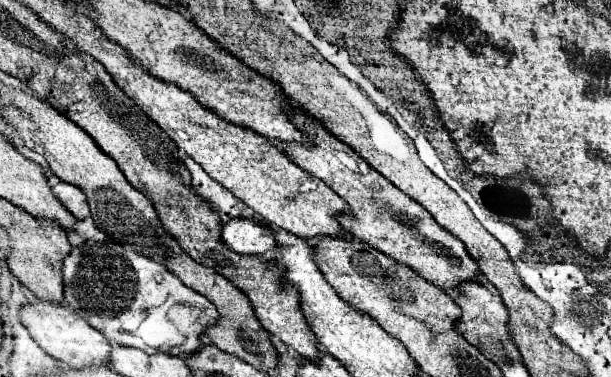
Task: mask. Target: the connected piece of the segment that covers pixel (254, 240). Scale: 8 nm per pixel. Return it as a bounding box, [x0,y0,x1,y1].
[222,218,276,256]

